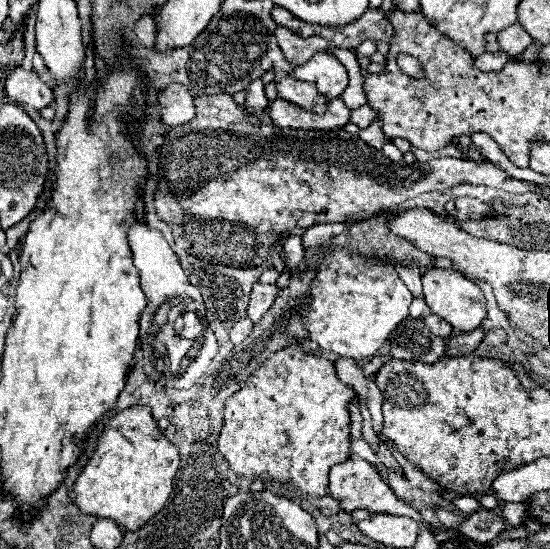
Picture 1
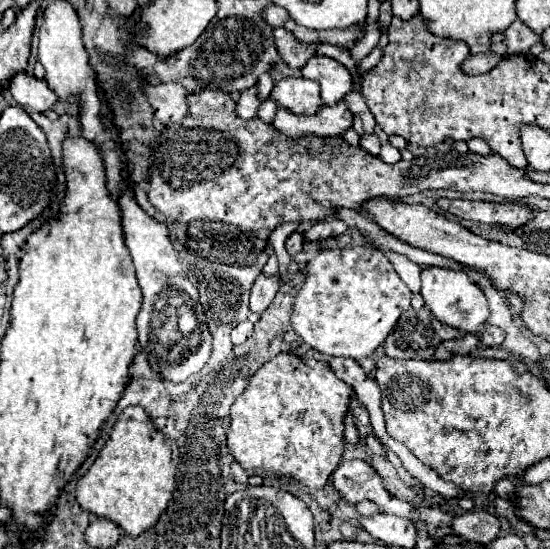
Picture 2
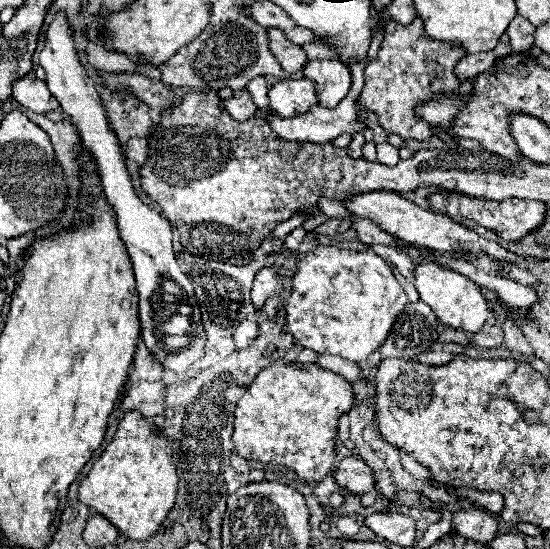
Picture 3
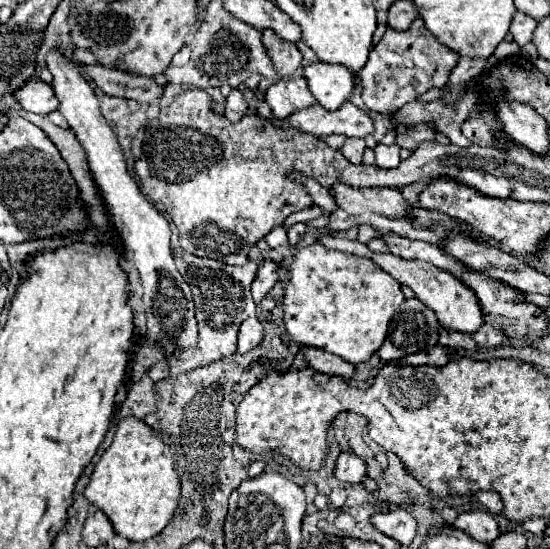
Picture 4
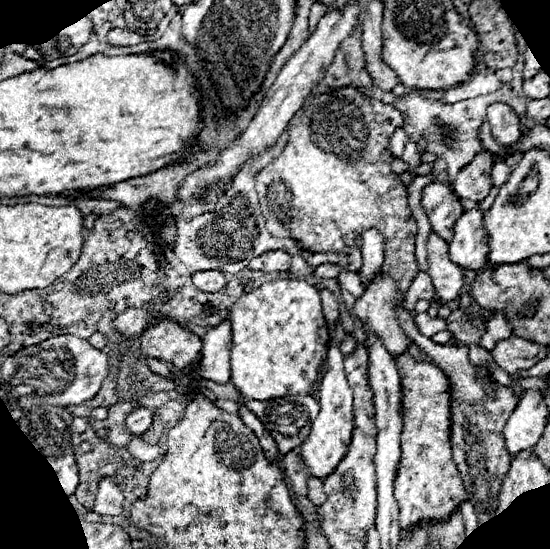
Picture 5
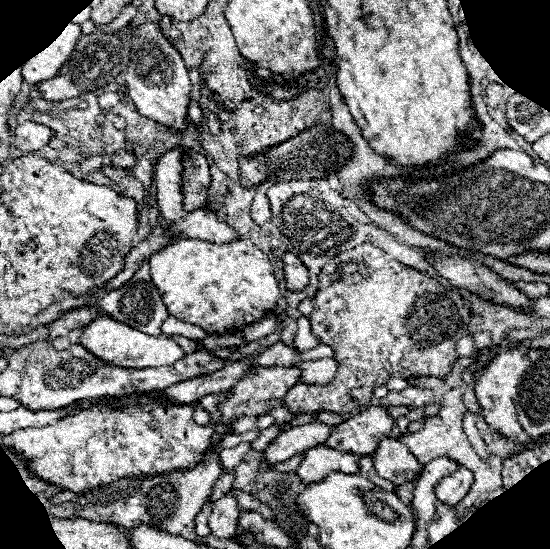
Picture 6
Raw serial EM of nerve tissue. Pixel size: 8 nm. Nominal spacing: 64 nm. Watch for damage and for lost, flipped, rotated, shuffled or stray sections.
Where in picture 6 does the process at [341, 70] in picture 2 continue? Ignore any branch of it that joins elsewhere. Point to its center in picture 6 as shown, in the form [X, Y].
[319, 462]

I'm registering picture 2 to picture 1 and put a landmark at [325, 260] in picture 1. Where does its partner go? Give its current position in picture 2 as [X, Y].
[325, 260]

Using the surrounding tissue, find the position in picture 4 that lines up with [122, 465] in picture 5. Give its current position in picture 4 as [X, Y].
[377, 497]

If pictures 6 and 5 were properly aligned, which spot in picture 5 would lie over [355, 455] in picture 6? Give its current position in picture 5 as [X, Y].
[463, 215]

